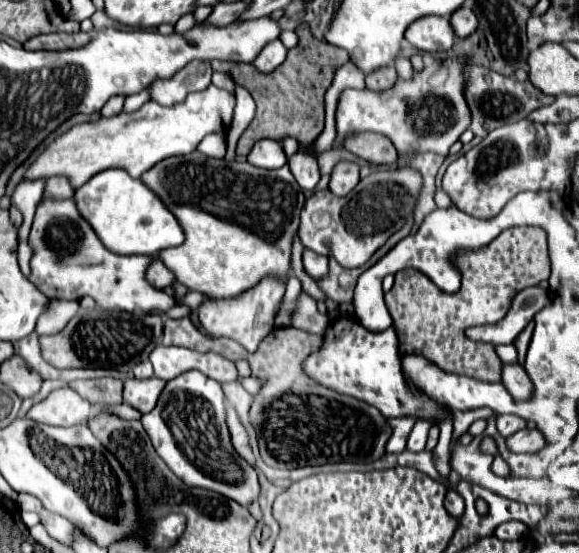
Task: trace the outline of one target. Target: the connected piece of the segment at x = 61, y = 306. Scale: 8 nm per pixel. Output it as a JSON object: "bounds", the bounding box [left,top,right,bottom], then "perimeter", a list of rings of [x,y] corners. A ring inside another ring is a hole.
{"bounds":[36,299,78,335],"perimeter":[[[52,299],[48,313],[44,313],[36,323],[38,335],[50,335],[64,329],[64,325],[76,315],[78,301],[64,301],[64,299]]]}

